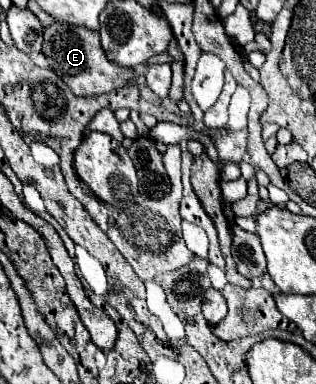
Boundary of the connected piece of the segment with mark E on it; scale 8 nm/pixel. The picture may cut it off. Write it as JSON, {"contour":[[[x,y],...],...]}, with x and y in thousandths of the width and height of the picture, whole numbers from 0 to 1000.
{"contour":[[[171,57],[165,68],[152,68],[139,78],[133,141],[152,151],[158,177],[196,203],[196,214],[209,214],[209,224],[222,224],[222,234],[241,250],[329,245],[367,229],[392,229],[430,203],[424,177],[392,177],[348,161],[316,120],[310,83],[272,78],[266,68],[228,68],[228,63],[196,63],[196,57]]]}

